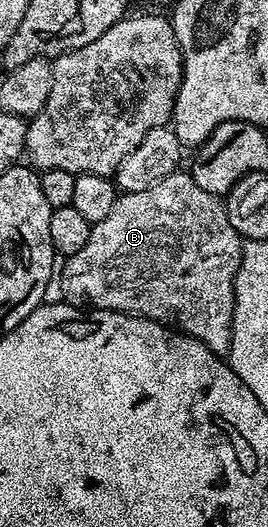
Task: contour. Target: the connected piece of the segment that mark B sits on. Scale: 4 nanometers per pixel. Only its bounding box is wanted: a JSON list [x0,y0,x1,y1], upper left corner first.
[59,172,242,356]

